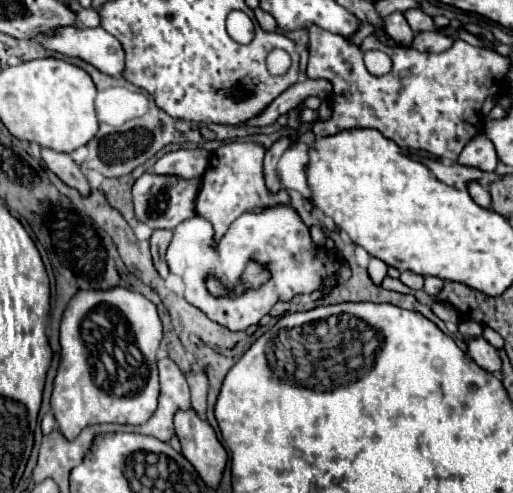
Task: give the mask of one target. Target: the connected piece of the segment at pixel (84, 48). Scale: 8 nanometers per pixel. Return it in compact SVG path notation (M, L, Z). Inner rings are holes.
M57 26L53 34L37 34L33 40L47 50L81 58L109 76L119 78L121 68L125 66L125 52L121 52L121 44L117 44L117 40L99 26Z

